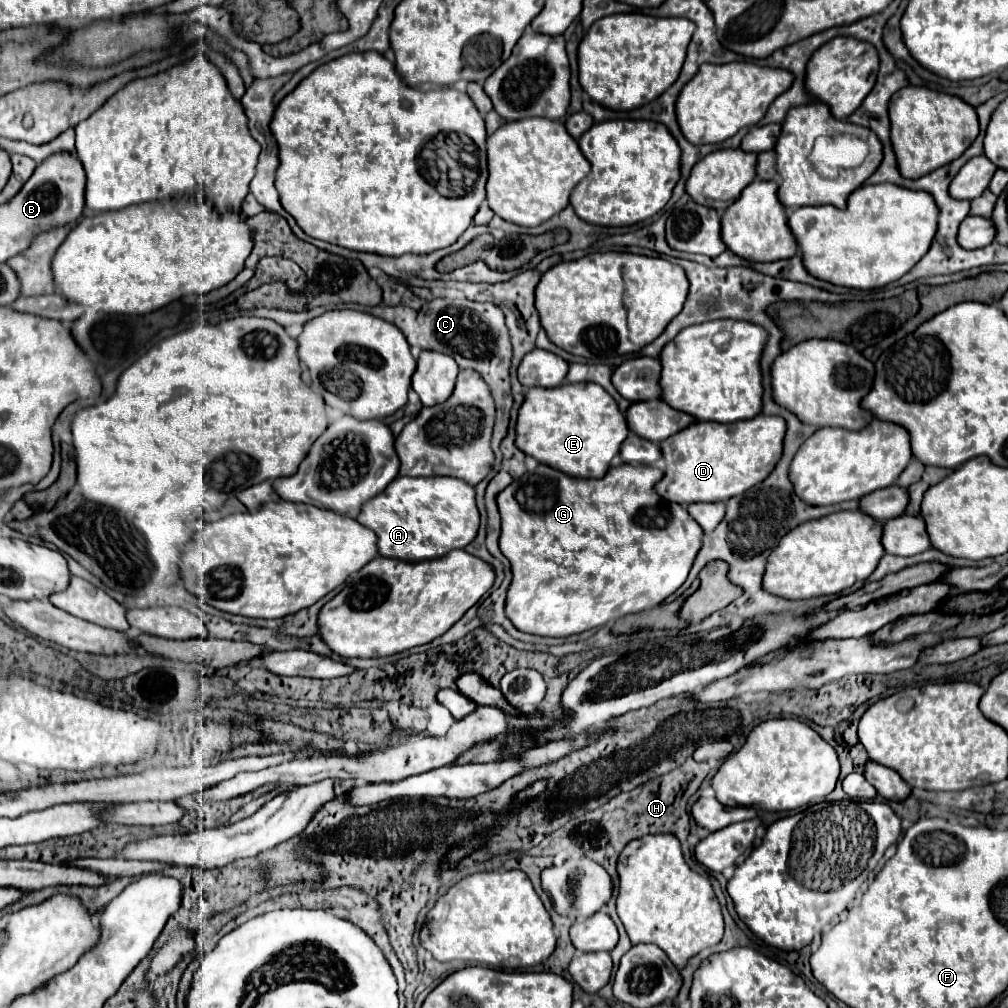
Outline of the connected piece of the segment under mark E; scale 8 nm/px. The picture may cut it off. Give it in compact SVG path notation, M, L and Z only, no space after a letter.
M566 383L554 389L528 389L516 419L516 447L538 463L550 465L570 477L604 477L628 425L616 401L596 383Z

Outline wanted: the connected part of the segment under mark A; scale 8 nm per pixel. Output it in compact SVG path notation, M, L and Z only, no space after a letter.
M396 477L380 495L372 497L356 519L360 525L372 529L378 537L378 553L382 557L424 561L446 555L452 549L464 549L478 533L480 513L474 501L474 487L456 477Z

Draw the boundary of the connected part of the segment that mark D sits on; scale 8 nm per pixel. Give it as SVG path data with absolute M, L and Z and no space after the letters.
M758 415L754 419L728 423L728 425L696 421L660 443L666 471L654 489L664 501L678 503L682 507L686 507L690 503L726 501L726 499L750 489L752 485L760 483L762 479L766 479L766 475L770 475L770 471L778 463L778 455L782 455L782 435L784 435L782 419L766 417L766 415Z

